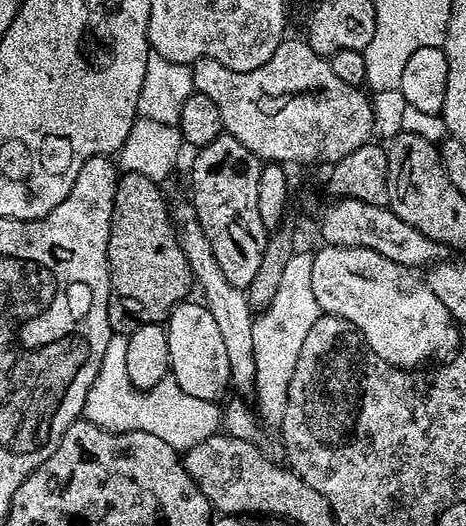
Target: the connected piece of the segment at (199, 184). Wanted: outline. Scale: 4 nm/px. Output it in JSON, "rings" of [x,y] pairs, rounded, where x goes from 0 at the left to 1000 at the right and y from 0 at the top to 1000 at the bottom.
{"rings":[[[479,255],[464,260],[446,278],[423,289],[416,312],[408,317],[408,363],[416,369],[412,392],[429,428],[436,432],[438,449],[455,466],[455,477],[464,485],[466,502],[489,534],[526,549],[541,542],[541,527],[549,527],[556,510],[562,473],[571,462],[575,435],[567,420],[558,420],[558,397],[549,397],[549,344],[558,344],[558,329],[567,316],[564,304],[543,295],[506,260]]]}

